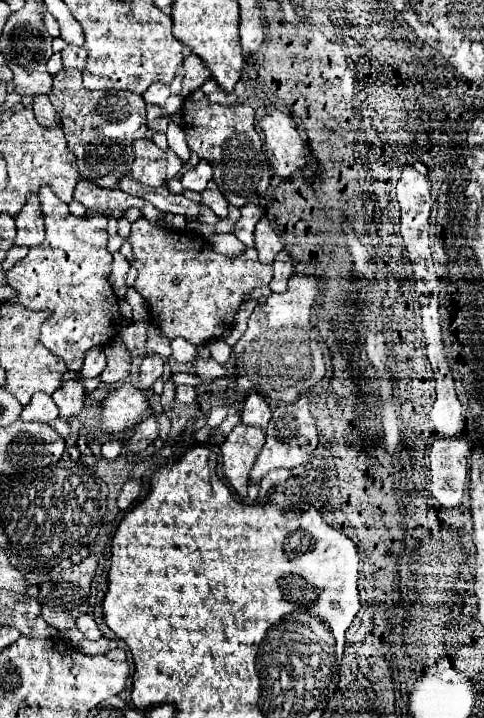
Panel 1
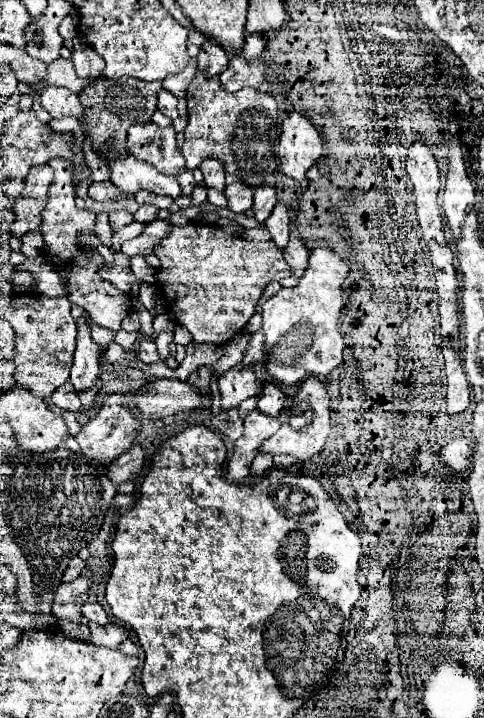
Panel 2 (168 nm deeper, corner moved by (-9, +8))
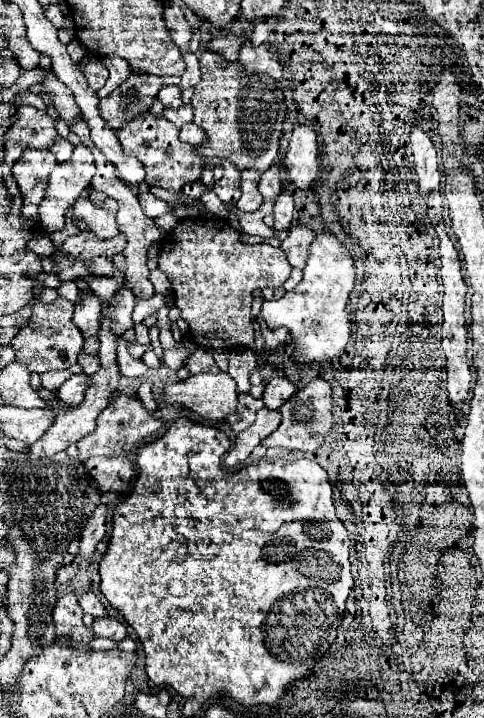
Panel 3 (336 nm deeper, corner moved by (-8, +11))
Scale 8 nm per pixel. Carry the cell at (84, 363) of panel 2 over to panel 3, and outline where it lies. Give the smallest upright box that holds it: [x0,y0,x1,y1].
[73,290,101,354]

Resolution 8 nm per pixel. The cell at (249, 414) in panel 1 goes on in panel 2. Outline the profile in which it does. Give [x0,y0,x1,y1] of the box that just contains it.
[258,383,284,415]

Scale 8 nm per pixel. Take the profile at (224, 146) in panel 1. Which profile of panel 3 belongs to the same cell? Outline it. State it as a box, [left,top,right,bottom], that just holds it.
[191,52,287,172]

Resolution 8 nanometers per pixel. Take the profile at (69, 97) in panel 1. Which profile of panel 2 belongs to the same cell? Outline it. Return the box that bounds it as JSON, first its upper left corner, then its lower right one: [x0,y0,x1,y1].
[78,77,162,163]

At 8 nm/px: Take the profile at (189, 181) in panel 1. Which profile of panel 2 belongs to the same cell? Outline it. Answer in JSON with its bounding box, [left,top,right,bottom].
[198,159,224,189]

